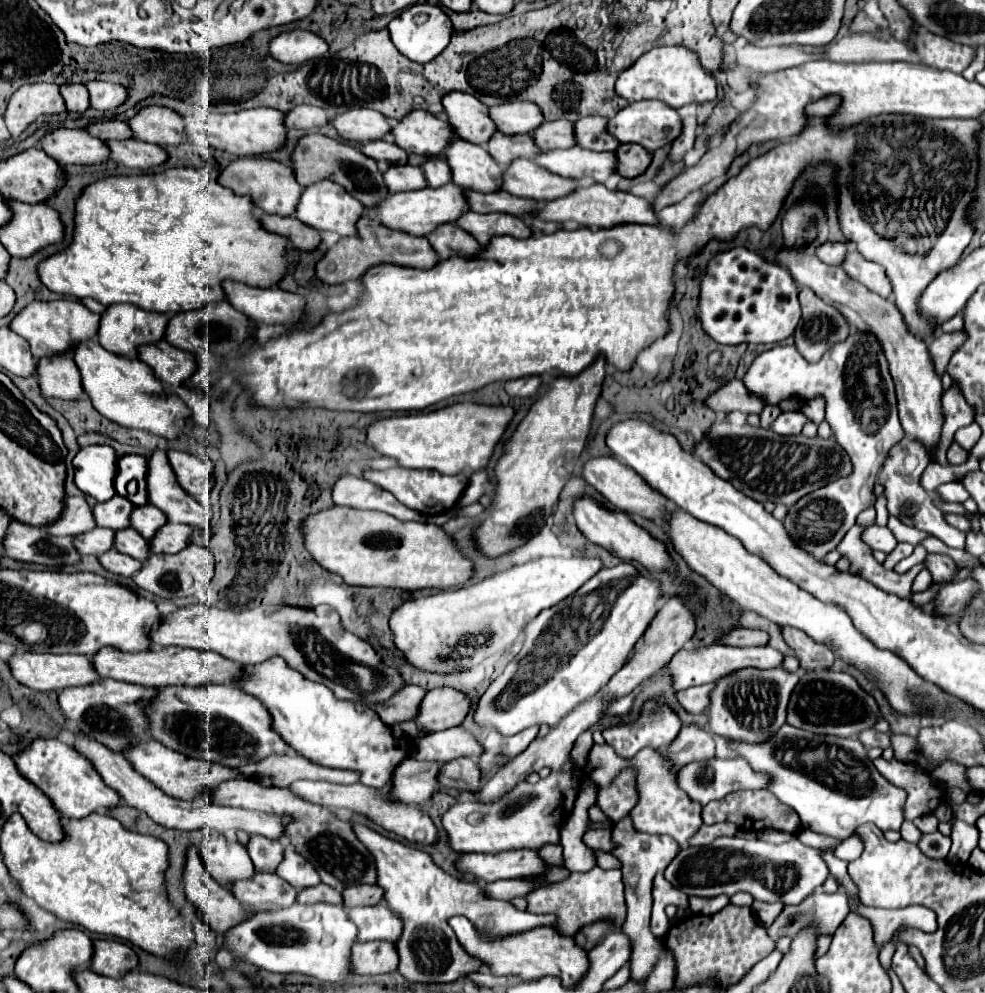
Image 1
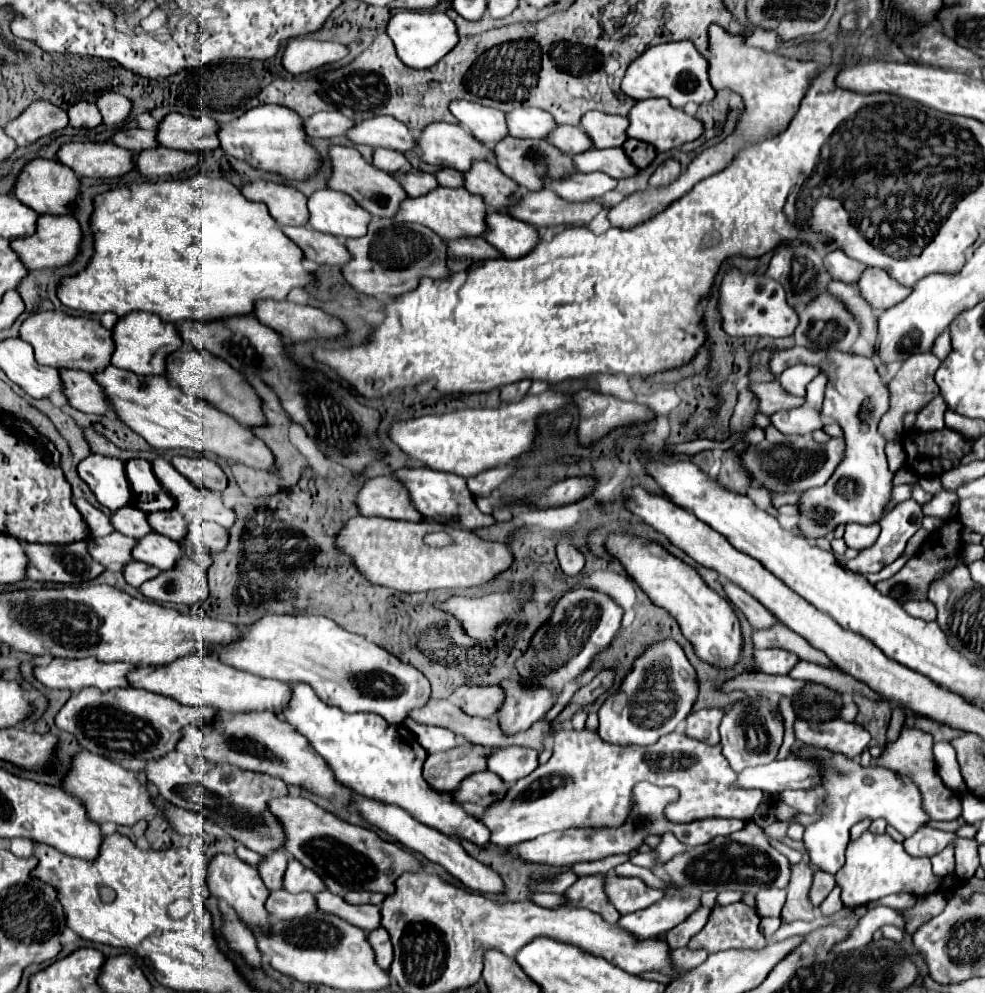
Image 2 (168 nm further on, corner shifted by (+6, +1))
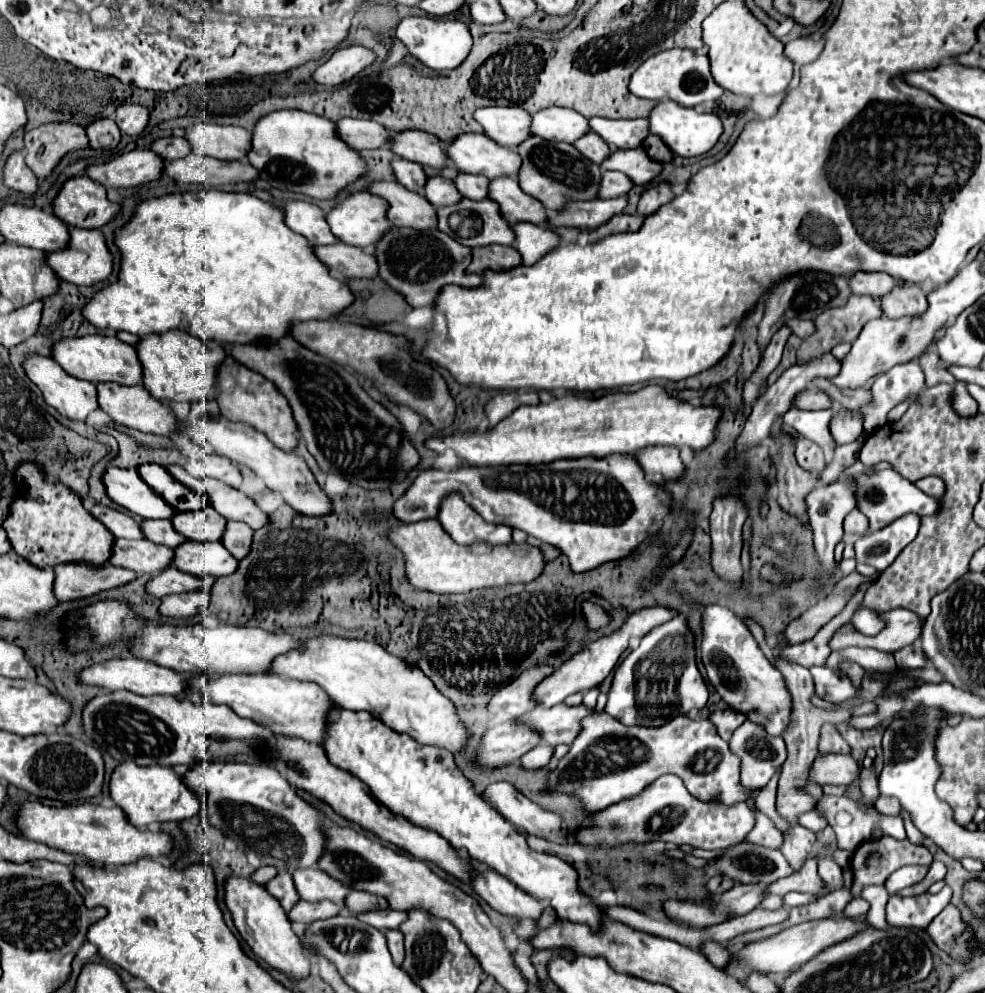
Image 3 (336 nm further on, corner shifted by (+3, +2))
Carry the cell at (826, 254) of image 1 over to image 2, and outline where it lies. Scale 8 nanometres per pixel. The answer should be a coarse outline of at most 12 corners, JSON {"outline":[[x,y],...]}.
{"outline":[[841,249],[823,257],[823,265],[833,279],[855,283],[865,269],[849,259]]}

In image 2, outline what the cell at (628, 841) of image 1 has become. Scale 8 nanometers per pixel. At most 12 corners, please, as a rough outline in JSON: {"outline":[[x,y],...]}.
{"outline":[[671,831],[653,847],[657,865],[669,861],[685,847]]}

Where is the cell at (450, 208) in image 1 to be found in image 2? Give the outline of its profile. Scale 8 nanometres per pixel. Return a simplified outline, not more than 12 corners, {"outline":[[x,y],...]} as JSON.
{"outline":[[437,187],[397,211],[441,239],[485,233],[487,207],[463,187]]}

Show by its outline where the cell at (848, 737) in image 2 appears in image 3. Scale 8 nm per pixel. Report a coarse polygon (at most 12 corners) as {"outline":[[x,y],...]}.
{"outline":[[715,709],[709,719],[728,742],[746,720],[733,710]]}

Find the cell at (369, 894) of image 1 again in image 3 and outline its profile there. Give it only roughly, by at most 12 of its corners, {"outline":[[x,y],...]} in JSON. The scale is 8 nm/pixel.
{"outline":[[352,890],[346,908],[352,916],[388,908],[386,898]]}

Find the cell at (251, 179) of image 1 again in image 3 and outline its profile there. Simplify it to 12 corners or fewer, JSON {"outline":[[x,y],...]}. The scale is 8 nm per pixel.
{"outline":[[288,200],[280,208],[290,230],[314,248],[340,242],[316,204]]}

